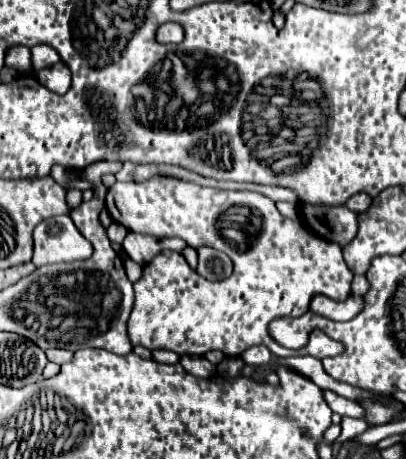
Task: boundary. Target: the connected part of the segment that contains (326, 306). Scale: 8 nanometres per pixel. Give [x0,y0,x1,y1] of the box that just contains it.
[310,296,362,320]

